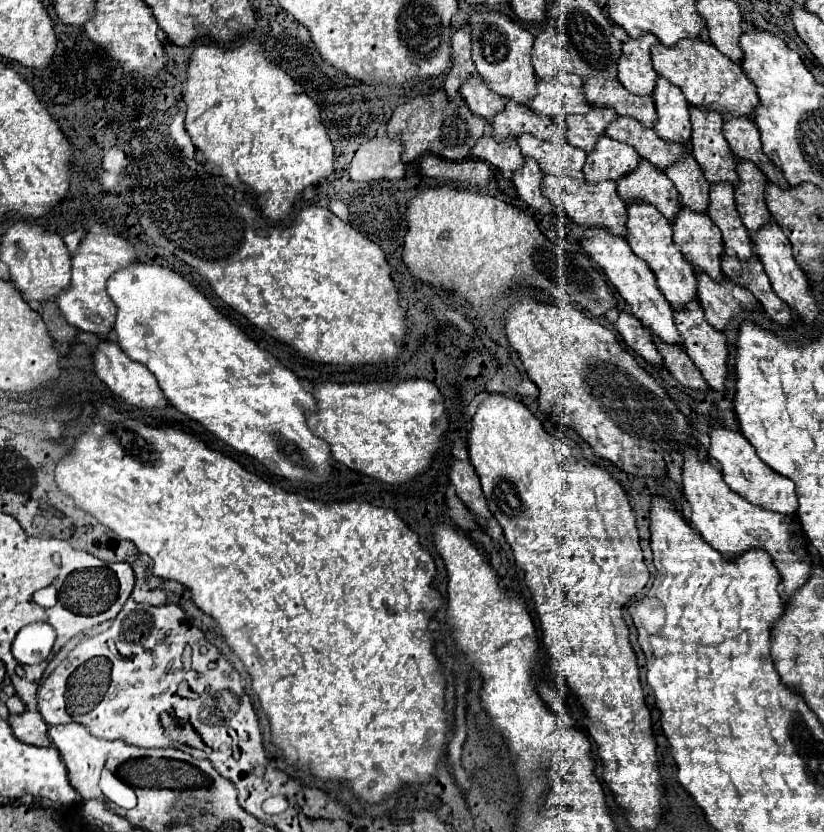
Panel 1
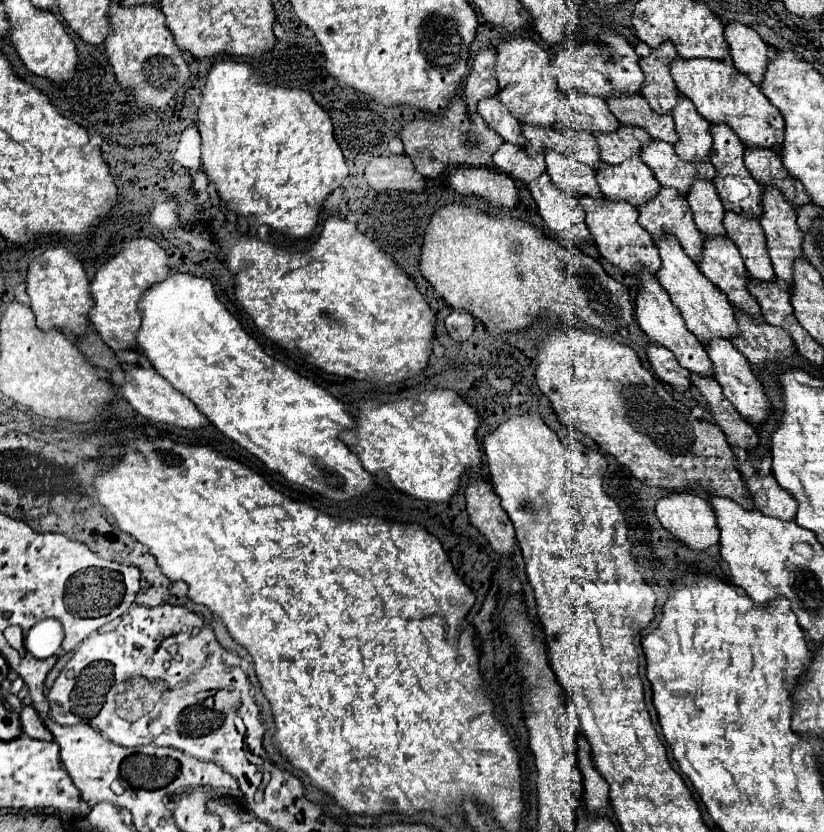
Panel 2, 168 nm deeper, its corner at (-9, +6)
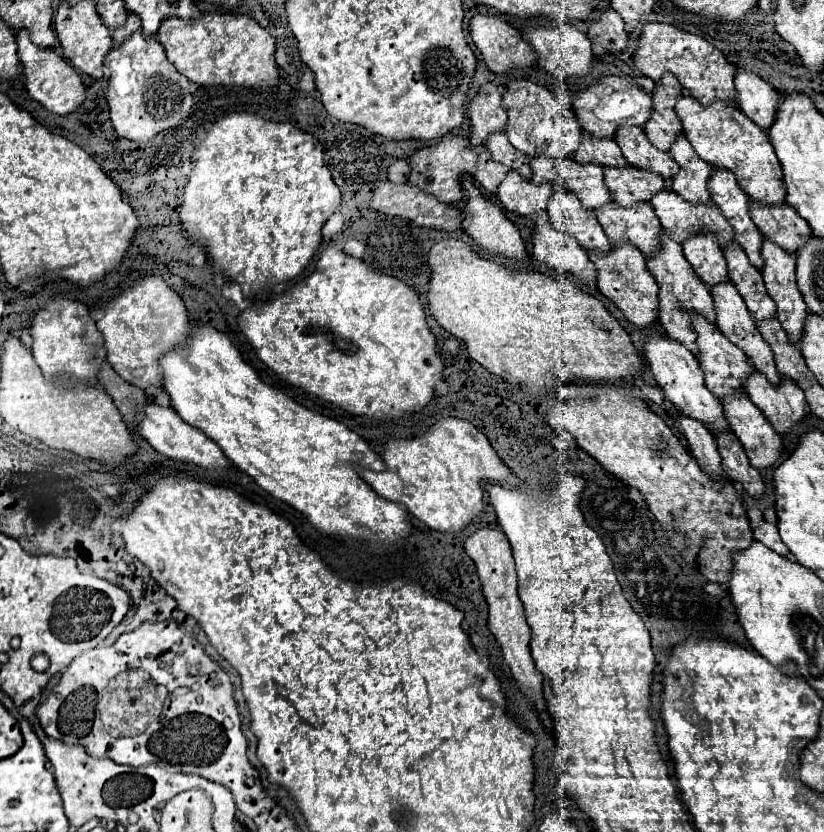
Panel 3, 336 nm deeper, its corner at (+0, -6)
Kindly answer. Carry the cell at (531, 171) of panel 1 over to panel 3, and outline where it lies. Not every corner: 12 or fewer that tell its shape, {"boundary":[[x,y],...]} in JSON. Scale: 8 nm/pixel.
{"boundary":[[536,211],[534,257],[594,285],[596,267],[578,241]]}

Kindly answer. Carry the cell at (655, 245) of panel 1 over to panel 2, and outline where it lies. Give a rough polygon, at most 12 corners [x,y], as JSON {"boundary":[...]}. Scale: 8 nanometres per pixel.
{"boundary":[[673,235],[655,275],[687,329],[707,345],[739,331],[727,297]]}

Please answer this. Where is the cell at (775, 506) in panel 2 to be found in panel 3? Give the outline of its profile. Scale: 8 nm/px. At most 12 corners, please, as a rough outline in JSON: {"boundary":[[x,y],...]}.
{"boundary":[[762,519],[754,539],[788,555],[788,547],[778,535],[776,523]]}

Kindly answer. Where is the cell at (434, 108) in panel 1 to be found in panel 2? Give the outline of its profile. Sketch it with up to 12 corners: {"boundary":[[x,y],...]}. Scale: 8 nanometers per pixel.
{"boundary":[[463,101],[445,117],[405,123],[415,169],[437,179],[453,167],[491,167],[503,145]]}

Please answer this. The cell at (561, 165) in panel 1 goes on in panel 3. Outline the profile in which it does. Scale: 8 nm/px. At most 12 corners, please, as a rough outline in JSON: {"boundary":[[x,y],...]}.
{"boundary":[[552,187],[548,215],[584,249],[610,249],[596,215],[570,189]]}

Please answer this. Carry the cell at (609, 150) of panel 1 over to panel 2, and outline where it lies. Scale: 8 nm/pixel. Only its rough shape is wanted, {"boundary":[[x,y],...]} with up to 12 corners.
{"boundary":[[639,157],[603,167],[597,183],[607,199],[633,207],[661,187]]}

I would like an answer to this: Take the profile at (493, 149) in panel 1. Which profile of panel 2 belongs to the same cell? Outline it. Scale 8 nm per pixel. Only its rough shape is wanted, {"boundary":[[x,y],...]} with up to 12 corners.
{"boundary":[[503,143],[493,155],[499,171],[523,183],[545,171],[545,155]]}

